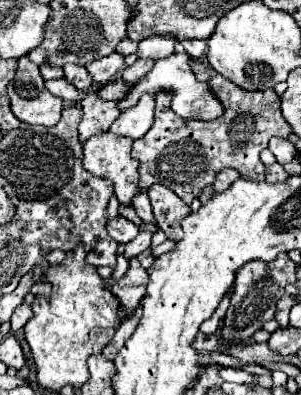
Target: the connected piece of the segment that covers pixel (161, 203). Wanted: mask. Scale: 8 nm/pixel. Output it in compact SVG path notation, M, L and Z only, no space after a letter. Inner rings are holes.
M154 184L148 190L148 196L158 228L162 228L170 240L180 240L180 236L184 236L182 220L190 214L190 206L162 184Z

